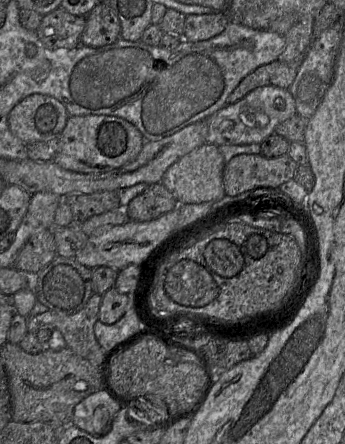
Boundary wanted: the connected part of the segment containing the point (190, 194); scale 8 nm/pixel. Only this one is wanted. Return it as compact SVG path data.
M203 144L173 163L164 173L161 183L173 194L178 204L202 203L221 200L223 188L224 158L219 147Z

